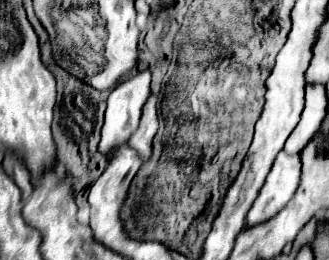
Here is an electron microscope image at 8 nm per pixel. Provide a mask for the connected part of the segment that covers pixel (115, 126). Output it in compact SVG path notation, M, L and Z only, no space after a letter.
M138 72L134 78L122 80L108 96L106 120L102 126L100 154L106 158L138 130L142 108L150 98L150 72Z

